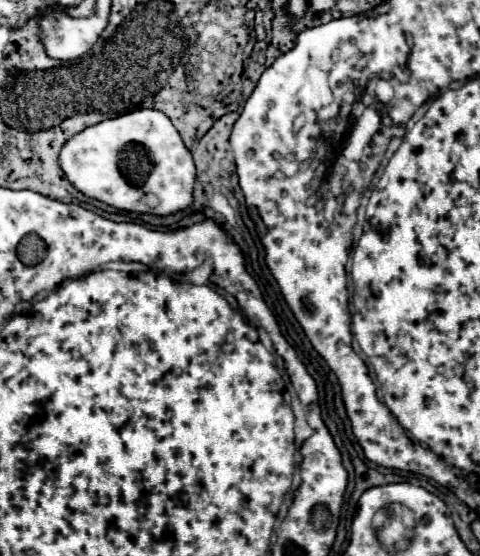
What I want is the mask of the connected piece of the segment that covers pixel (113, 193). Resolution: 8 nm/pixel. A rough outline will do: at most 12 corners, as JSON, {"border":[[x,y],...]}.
{"border":[[136,109],[84,129],[60,165],[78,191],[168,217],[194,201],[172,121]]}

